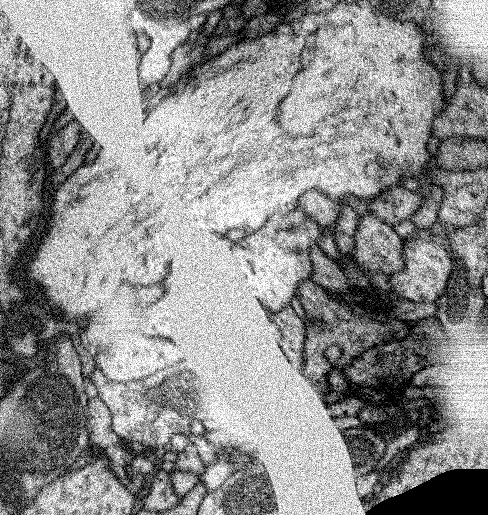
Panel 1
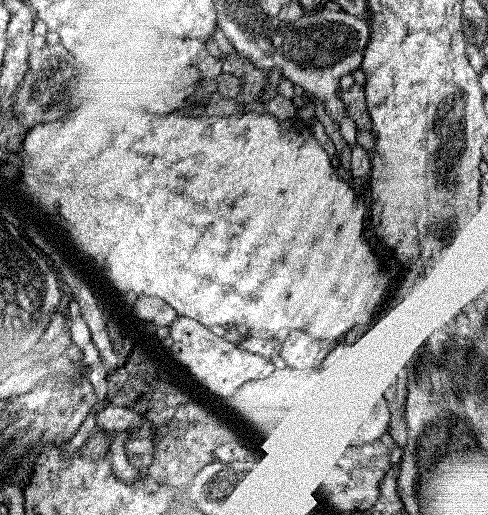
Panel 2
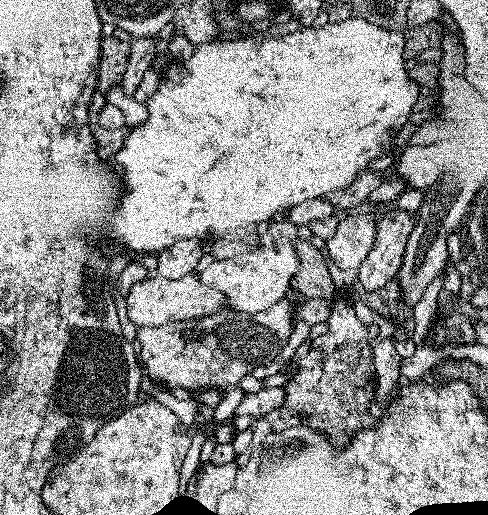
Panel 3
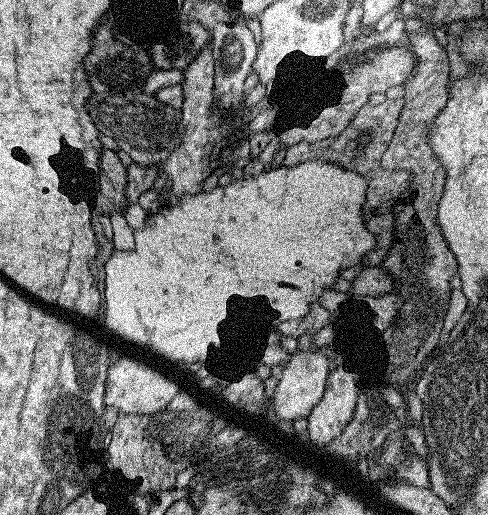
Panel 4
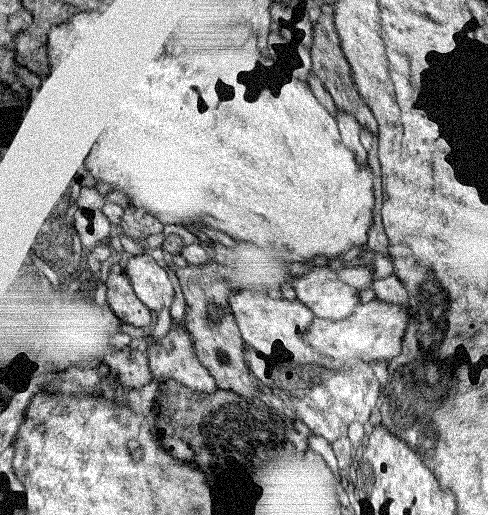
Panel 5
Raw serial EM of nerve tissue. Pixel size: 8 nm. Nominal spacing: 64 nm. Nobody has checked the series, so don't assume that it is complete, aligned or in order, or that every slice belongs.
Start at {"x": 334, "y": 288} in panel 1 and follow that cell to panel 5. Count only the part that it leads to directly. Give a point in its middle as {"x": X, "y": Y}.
{"x": 216, "y": 342}

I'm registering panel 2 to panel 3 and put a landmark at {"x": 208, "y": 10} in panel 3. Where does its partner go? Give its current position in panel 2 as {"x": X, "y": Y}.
{"x": 256, "y": 78}

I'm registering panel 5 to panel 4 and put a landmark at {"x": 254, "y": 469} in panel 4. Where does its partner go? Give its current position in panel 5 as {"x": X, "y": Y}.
{"x": 239, "y": 427}

